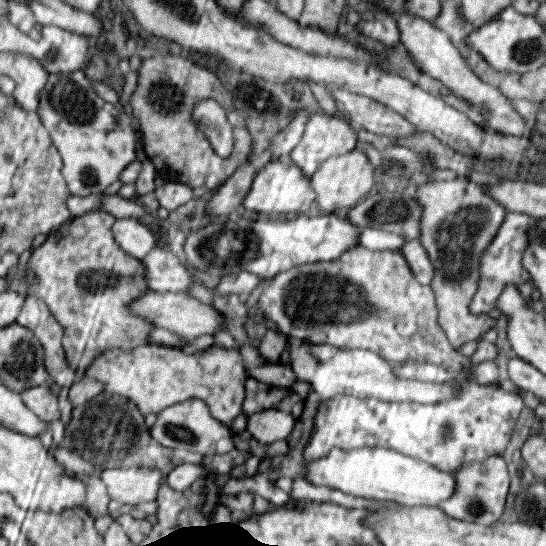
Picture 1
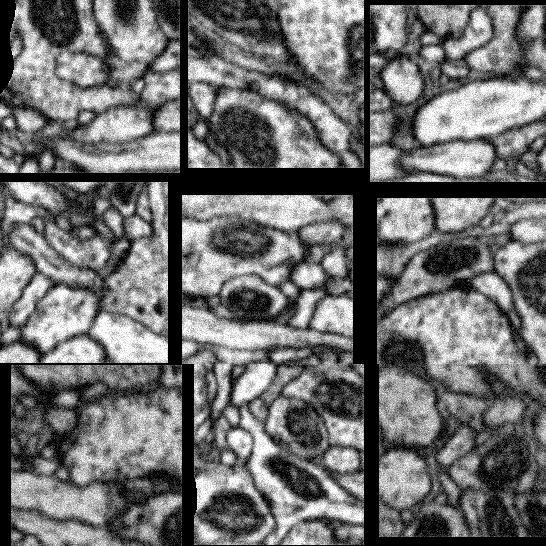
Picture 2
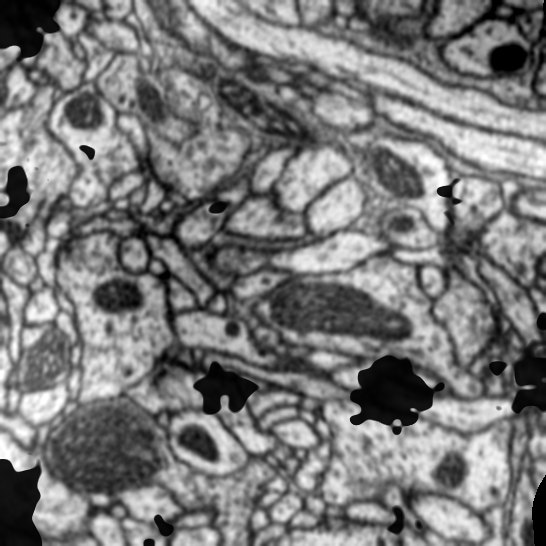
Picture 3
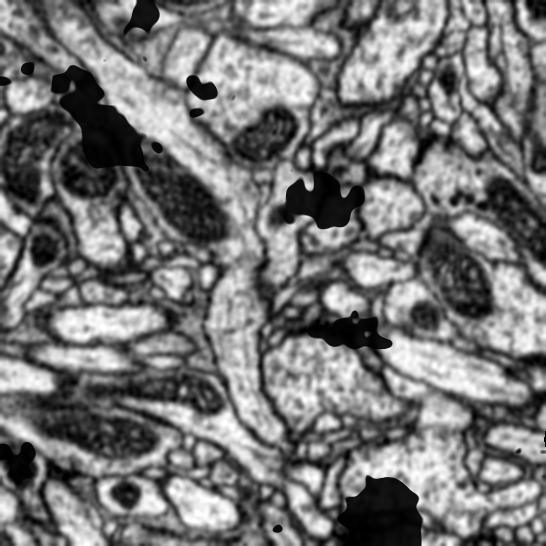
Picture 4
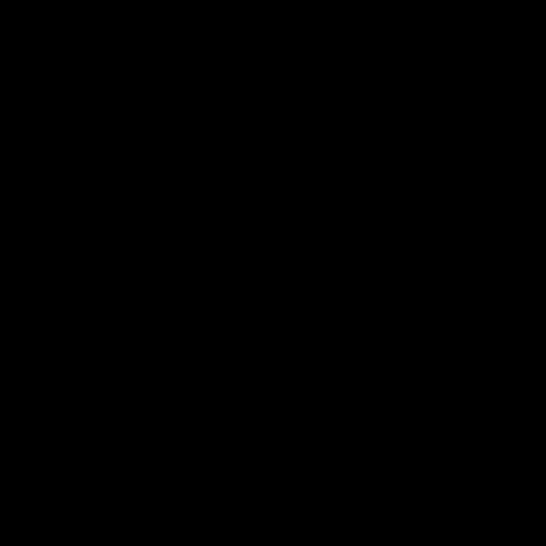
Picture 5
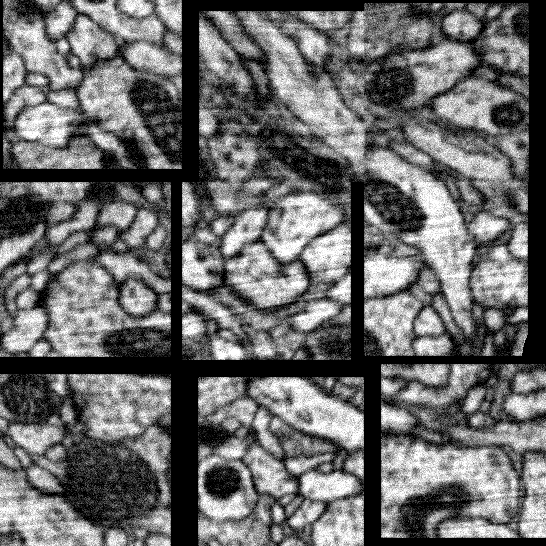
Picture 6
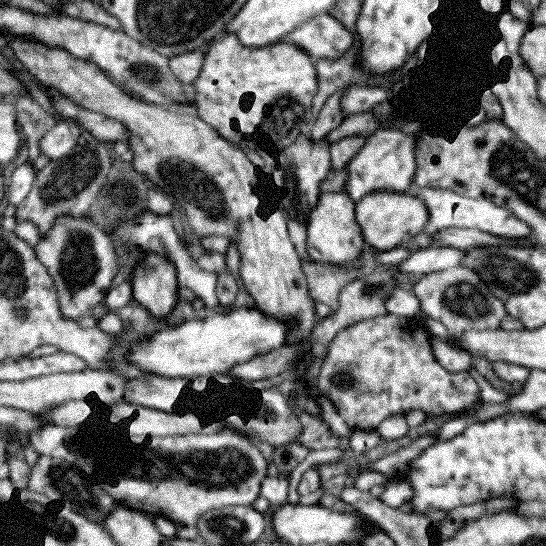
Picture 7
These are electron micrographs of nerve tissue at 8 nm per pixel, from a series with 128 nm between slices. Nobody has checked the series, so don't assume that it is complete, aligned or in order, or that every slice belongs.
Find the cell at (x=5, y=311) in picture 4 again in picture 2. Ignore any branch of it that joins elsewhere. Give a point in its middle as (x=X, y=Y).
(x=123, y=7)

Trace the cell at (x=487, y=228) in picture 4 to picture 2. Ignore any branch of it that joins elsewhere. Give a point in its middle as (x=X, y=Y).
(x=128, y=342)

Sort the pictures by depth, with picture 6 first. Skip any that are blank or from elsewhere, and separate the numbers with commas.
6, 3, 1, 2, 7, 4

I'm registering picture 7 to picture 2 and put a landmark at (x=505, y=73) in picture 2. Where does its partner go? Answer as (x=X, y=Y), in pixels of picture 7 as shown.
(x=268, y=291)

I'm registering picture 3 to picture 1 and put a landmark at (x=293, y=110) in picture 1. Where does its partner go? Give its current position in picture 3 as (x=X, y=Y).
(x=292, y=126)

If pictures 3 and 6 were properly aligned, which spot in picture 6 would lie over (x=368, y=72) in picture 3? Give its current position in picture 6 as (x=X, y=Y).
(x=377, y=122)

